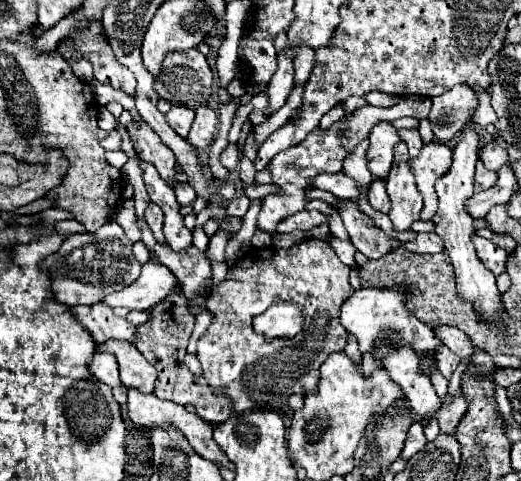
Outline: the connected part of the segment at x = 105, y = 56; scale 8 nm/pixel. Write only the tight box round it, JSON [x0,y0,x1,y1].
[71,24,137,96]

